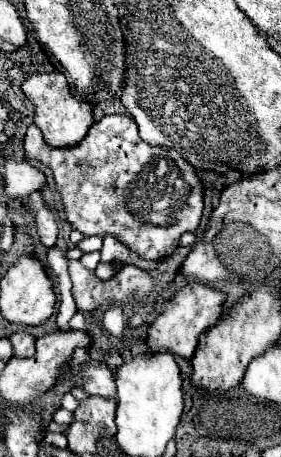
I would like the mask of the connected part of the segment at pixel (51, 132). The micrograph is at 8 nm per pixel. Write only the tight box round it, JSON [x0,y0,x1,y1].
[21,72,93,148]

